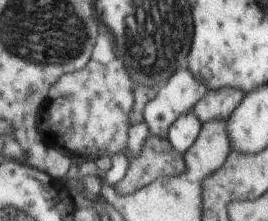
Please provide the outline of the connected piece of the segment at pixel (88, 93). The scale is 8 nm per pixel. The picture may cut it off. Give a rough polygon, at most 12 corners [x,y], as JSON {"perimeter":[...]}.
{"perimeter":[[92,59],[48,95],[42,141],[94,161],[127,152],[135,87]]}

